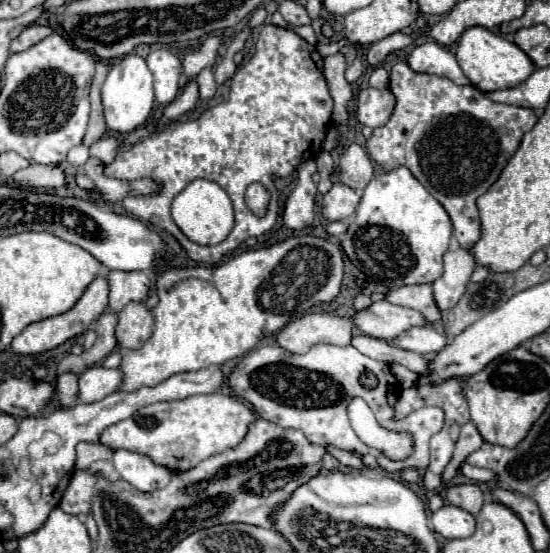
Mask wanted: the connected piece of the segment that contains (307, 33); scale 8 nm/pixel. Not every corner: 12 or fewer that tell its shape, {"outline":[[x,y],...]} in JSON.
{"outline":[[311,25],[293,26],[287,29],[293,30],[311,45],[318,42]]}

